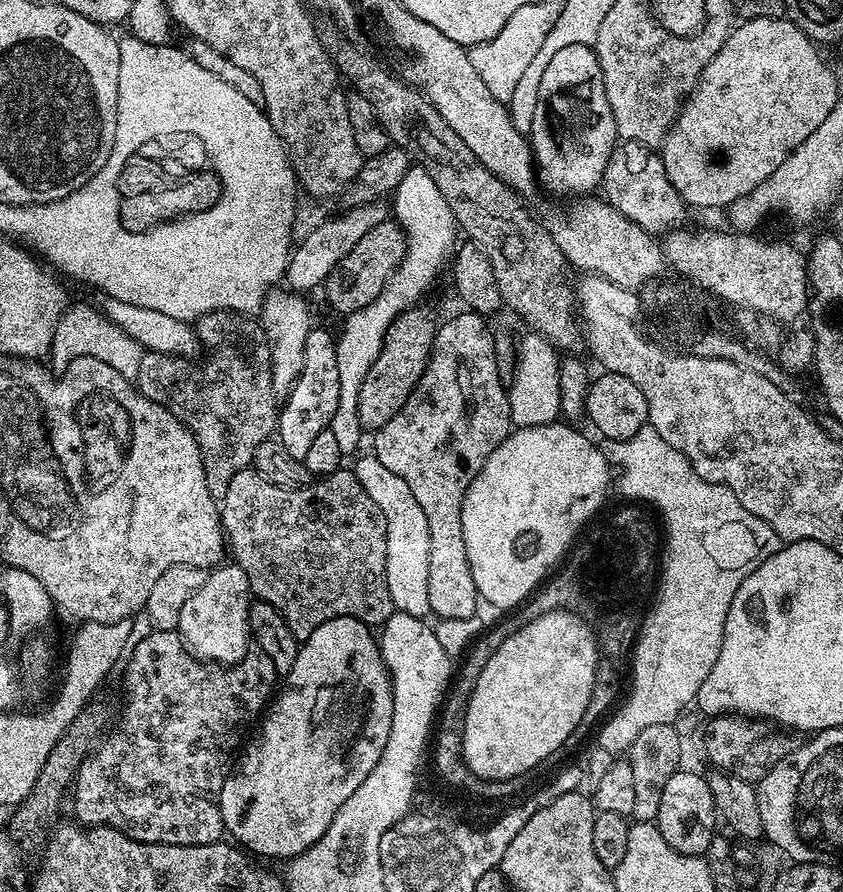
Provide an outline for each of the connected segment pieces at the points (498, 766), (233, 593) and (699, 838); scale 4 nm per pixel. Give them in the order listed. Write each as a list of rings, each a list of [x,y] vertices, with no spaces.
[[[544,610],[533,620],[523,621],[520,628],[514,634],[506,637],[502,646],[498,646],[498,650],[491,656],[490,662],[486,662],[486,666],[482,666],[482,674],[478,674],[478,682],[470,694],[470,702],[466,706],[466,726],[462,738],[464,762],[468,765],[468,769],[481,780],[512,782],[515,781],[515,776],[526,775],[531,768],[536,768],[543,760],[550,759],[556,751],[559,753],[564,747],[566,738],[570,738],[570,734],[574,734],[574,726],[578,726],[578,722],[582,722],[582,714],[586,714],[586,706],[590,706],[590,694],[594,690],[596,671],[601,663],[602,653],[597,645],[596,637],[592,635],[588,625],[573,612]]]
[[[224,562],[219,566],[213,567],[211,571],[208,572],[206,582],[202,582],[202,586],[198,586],[194,598],[187,600],[186,606],[182,606],[178,631],[188,651],[191,652],[196,659],[203,660],[210,664],[219,664],[221,666],[237,664],[240,659],[250,651],[248,615],[250,614],[253,603],[252,587],[248,581],[246,570],[239,568],[235,562]]]
[[[678,770],[666,782],[662,790],[662,803],[658,805],[658,814],[654,821],[662,838],[674,850],[684,856],[704,856],[712,844],[712,831],[718,825],[714,798],[710,794],[710,786],[703,775],[696,772]]]

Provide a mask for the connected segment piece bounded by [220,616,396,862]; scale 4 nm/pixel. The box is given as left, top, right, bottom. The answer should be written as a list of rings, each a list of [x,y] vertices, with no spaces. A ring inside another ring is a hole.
[[[339,616],[333,620],[327,620],[319,624],[308,636],[303,637],[294,658],[294,666],[288,671],[286,683],[288,685],[284,689],[281,687],[275,693],[271,703],[267,705],[266,711],[259,721],[259,724],[261,723],[260,733],[257,734],[256,741],[248,749],[246,749],[247,747],[243,749],[243,752],[245,751],[244,757],[242,757],[242,752],[234,770],[229,771],[220,795],[220,809],[222,810],[225,833],[241,849],[247,850],[257,857],[273,856],[274,859],[281,860],[281,862],[287,862],[293,856],[302,854],[307,848],[314,846],[314,842],[318,842],[318,838],[322,838],[322,834],[326,834],[326,830],[330,830],[330,822],[334,822],[334,814],[338,814],[342,802],[346,802],[346,798],[350,798],[350,794],[354,794],[354,790],[358,790],[358,786],[362,786],[362,782],[366,782],[366,774],[370,774],[370,770],[374,770],[374,766],[378,766],[378,758],[382,758],[382,750],[386,750],[386,738],[390,738],[390,722],[396,709],[392,701],[392,680],[388,676],[387,666],[384,665],[377,637],[369,625],[354,618]]]

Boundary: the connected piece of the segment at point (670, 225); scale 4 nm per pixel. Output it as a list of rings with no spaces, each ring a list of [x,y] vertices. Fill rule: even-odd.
[[[615,152],[609,158],[605,168],[608,174],[608,186],[602,190],[603,199],[614,206],[630,222],[642,226],[642,230],[653,234],[667,234],[683,225],[690,213],[689,205],[674,190],[666,174],[666,166],[659,155],[644,157],[632,154],[632,164],[628,164],[628,154]]]

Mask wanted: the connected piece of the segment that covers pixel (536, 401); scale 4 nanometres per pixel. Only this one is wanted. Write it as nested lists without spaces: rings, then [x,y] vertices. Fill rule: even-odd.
[[[527,334],[519,337],[516,352],[516,373],[512,376],[512,384],[507,385],[508,405],[512,415],[512,423],[516,428],[529,428],[543,424],[557,423],[560,416],[560,387],[558,374],[560,373],[561,357],[557,349],[542,336]]]

